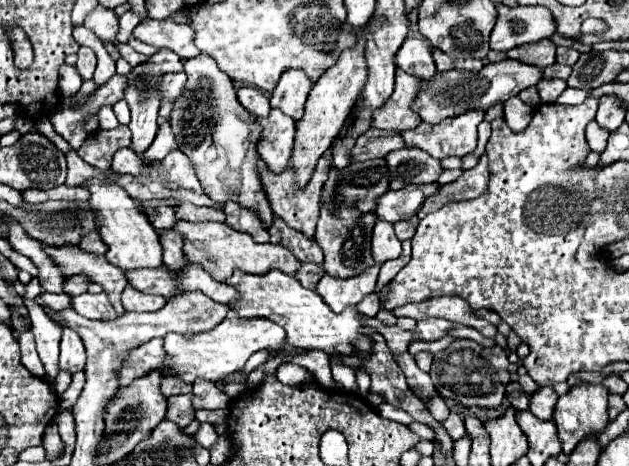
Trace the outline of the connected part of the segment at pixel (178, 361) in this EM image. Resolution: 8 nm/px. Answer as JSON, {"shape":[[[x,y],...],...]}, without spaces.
{"shape":[[[228,310],[226,318],[214,330],[194,334],[194,336],[166,334],[164,346],[170,356],[170,360],[166,362],[164,374],[174,374],[180,380],[186,380],[188,384],[192,384],[196,378],[220,382],[220,380],[226,380],[236,370],[240,370],[246,364],[246,360],[258,350],[280,352],[286,346],[286,332],[282,326],[274,324],[272,320],[266,320],[266,318],[244,320],[242,316],[238,316],[238,312]]]}

